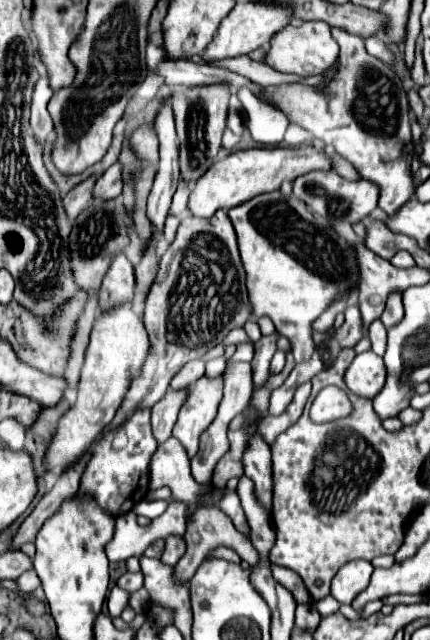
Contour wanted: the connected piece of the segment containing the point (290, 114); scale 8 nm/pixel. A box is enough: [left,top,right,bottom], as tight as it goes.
[158,29,414,215]

